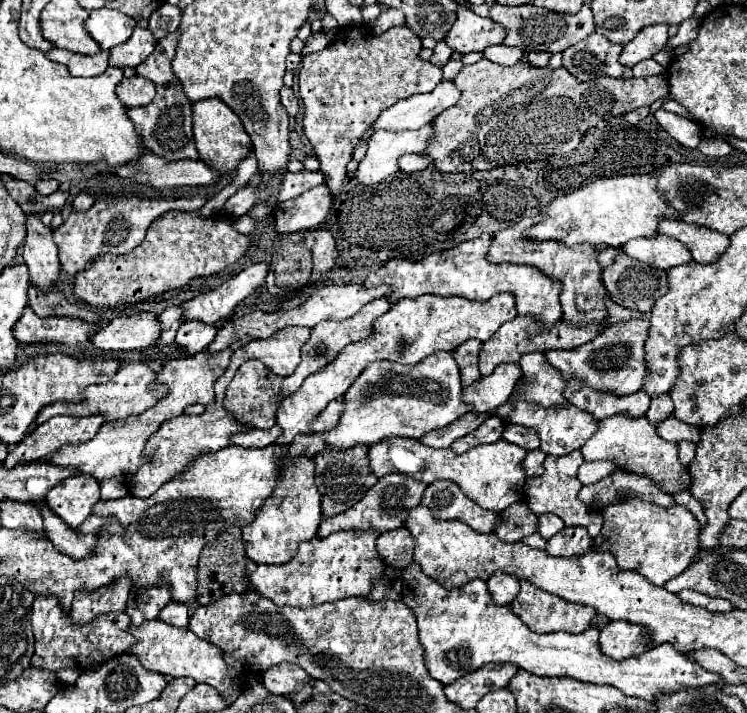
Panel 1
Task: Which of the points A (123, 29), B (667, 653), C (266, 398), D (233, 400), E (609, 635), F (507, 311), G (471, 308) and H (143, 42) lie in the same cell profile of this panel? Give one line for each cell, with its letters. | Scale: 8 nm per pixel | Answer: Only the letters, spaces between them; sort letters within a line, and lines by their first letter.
A
B
C D
E
F G
H

